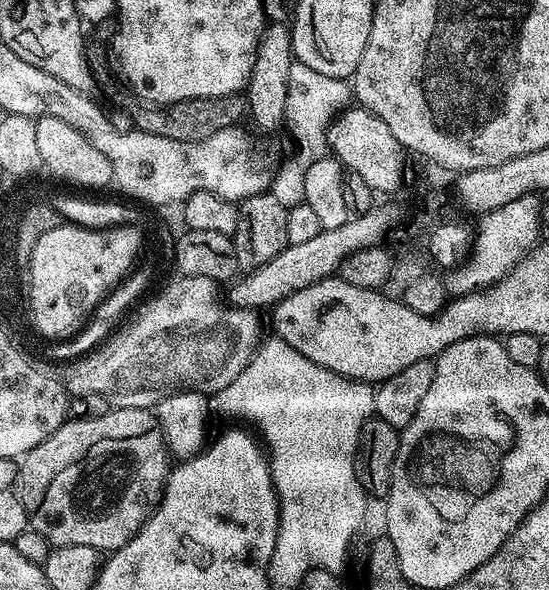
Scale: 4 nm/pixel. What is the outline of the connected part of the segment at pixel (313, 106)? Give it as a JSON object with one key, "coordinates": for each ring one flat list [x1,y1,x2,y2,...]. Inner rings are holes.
{"coordinates":[[293,60,288,73,288,86,286,86,286,103,285,103,285,122,289,123,290,129,298,143,292,159,283,160,279,166,278,175,274,179,270,193,276,197,278,202,286,207,287,210,297,207,306,201,304,188,304,173,316,163,316,161,325,158,330,151,329,132,334,120,347,110,352,101,351,84,344,79,327,77,324,73,319,73,316,69,311,69,303,62]]}

